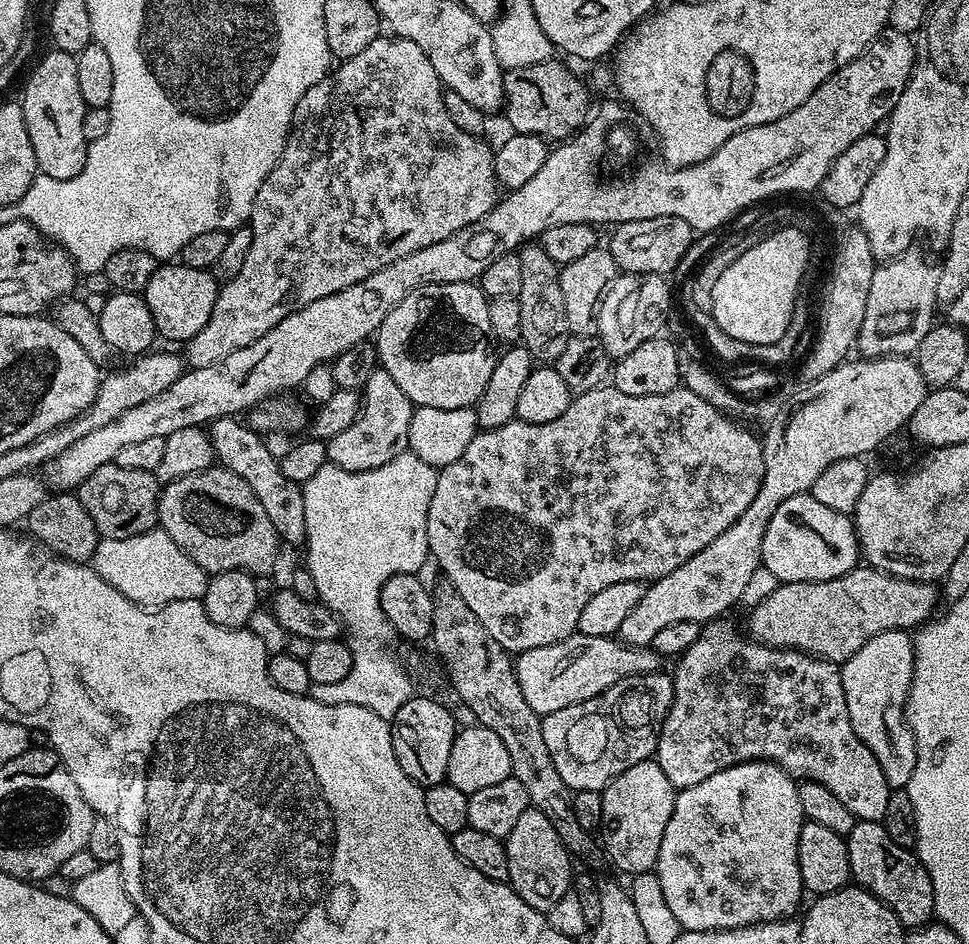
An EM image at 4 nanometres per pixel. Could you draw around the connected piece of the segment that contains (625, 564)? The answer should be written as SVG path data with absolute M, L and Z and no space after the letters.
M601 386L573 395L570 406L566 406L566 414L554 418L554 422L531 424L515 419L506 422L506 426L501 428L477 431L470 446L466 446L462 453L462 458L439 469L426 518L429 553L448 575L446 580L453 592L466 602L474 617L485 628L489 641L500 644L509 654L519 654L538 646L562 642L576 632L578 614L582 614L586 602L590 602L590 598L594 598L598 590L606 590L606 586L614 586L614 582L651 582L662 578L670 574L670 570L678 570L682 562L694 558L694 554L710 546L710 542L714 542L718 534L722 534L727 528L734 526L738 518L742 518L746 506L754 502L762 486L764 449L757 437L755 440L746 429L739 428L738 425L740 424L735 419L708 404L687 386L675 388L666 394L649 396L627 396L617 388Z

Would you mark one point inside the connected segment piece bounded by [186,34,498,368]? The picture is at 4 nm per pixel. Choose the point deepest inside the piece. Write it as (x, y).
(373, 169)

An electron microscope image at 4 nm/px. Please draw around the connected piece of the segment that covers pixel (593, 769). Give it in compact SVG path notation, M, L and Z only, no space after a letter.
M663 671L651 672L645 676L626 678L586 702L566 706L566 710L554 710L554 714L543 717L540 721L542 738L546 742L546 750L550 750L550 758L554 758L554 767L558 770L562 782L566 782L566 786L572 789L573 793L601 791L614 777L622 774L622 770L630 770L630 766L638 762L653 759L660 728L664 725L673 698L671 675Z

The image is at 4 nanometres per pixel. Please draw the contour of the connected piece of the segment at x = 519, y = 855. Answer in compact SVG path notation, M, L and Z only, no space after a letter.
M529 806L518 818L514 830L504 840L506 862L510 866L507 883L530 907L537 908L539 912L547 913L560 898L573 887L574 869L573 857L562 846L562 838L558 838L554 825L546 814Z

